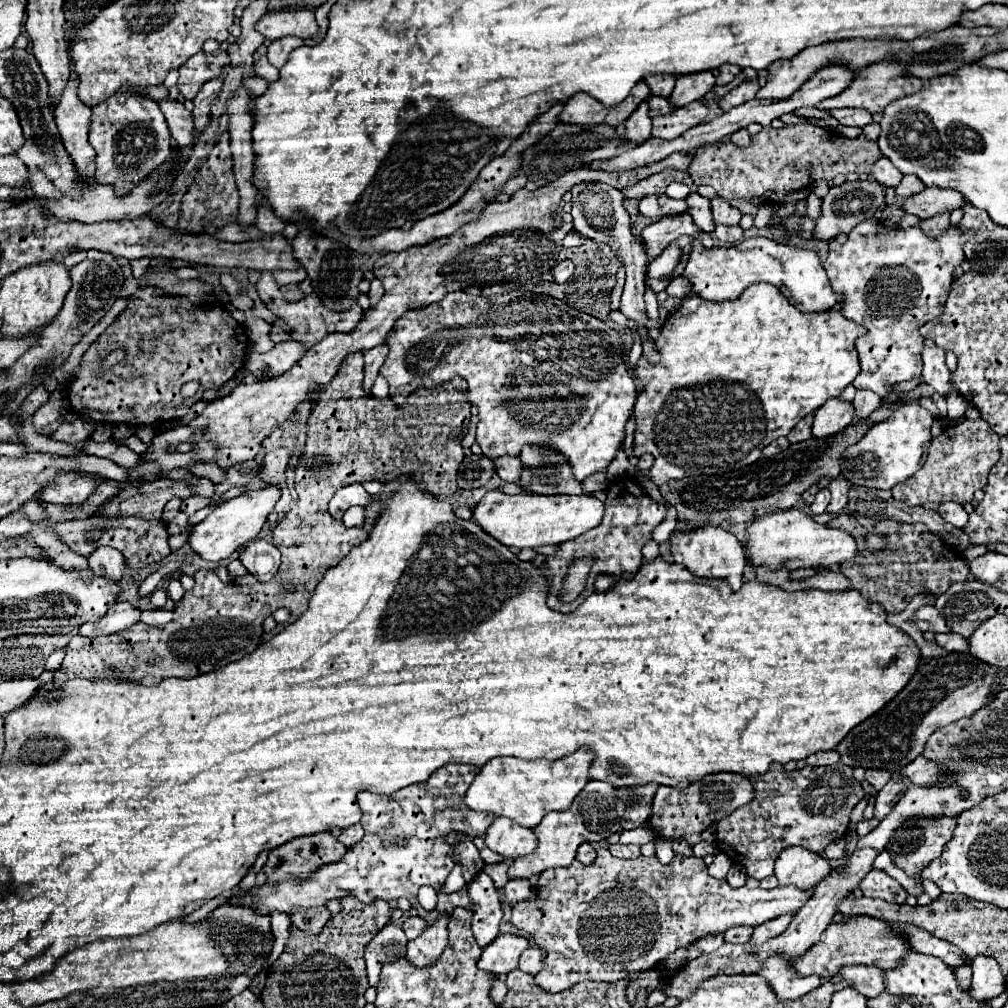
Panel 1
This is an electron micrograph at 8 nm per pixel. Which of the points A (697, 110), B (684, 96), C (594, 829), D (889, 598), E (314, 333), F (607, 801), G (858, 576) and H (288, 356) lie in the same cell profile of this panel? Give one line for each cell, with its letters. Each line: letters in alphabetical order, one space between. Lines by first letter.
A
B
C F
D G
E
H

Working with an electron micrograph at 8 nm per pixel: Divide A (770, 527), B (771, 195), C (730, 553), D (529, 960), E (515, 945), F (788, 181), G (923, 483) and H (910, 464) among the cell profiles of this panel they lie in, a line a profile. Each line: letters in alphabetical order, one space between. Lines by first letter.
A
B F
C
D
E
G
H

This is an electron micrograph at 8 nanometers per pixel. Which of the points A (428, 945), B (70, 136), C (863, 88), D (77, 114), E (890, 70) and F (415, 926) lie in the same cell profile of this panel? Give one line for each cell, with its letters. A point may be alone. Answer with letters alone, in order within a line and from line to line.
A
B D
C E
F

